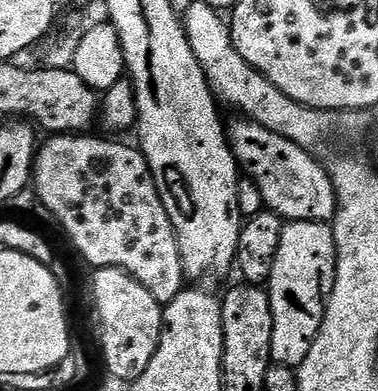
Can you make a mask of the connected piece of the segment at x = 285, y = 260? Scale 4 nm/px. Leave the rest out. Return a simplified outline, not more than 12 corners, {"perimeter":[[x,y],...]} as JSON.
{"perimeter":[[284,223],[265,285],[271,358],[298,369],[334,285],[335,235]]}

